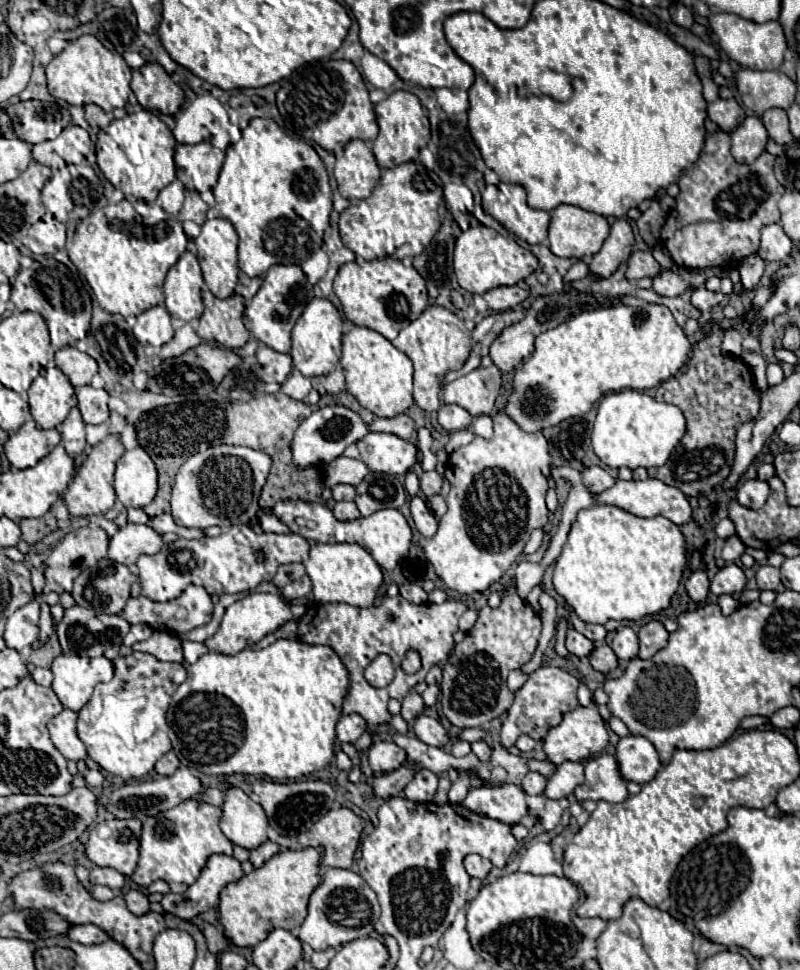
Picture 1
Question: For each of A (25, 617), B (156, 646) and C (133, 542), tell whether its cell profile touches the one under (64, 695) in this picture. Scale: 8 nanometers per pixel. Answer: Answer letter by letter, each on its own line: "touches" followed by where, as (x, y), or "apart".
A: apart
B: apart
C: apart

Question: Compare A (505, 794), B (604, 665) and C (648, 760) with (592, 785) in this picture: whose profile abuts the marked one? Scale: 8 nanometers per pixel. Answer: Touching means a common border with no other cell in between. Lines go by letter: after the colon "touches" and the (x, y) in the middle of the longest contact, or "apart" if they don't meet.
A: apart
B: apart
C: touches (617, 767)

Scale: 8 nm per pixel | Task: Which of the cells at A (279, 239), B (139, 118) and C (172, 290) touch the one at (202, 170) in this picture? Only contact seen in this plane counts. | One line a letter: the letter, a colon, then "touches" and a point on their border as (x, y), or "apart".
A: touches (222, 164)
B: touches (174, 161)
C: apart

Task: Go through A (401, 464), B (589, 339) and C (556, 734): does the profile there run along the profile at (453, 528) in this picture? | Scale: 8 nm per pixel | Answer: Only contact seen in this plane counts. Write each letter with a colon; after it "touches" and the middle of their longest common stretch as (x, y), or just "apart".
A: apart
B: touches (517, 424)
C: apart

